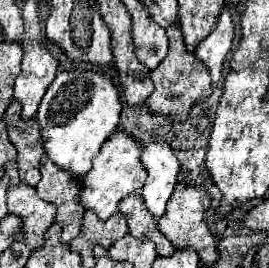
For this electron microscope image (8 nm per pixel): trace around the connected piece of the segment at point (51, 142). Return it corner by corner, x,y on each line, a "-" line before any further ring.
91,69
59,71
55,81
43,95
35,115
35,119
39,121
47,157
53,163
57,163
59,169
69,171
73,177
87,175
97,151
115,131
119,123
119,113
121,113
119,91
109,81
109,77

